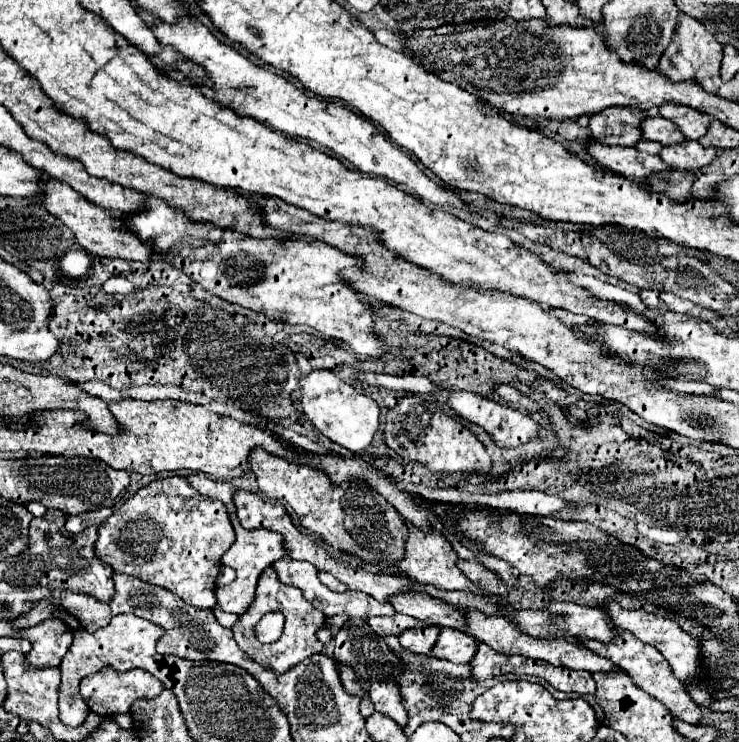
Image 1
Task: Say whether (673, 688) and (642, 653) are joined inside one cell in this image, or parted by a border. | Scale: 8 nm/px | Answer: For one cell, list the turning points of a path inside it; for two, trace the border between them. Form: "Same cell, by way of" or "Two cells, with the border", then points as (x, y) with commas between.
Same cell, by way of (654, 678)

